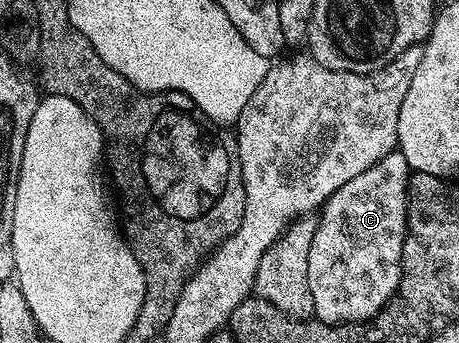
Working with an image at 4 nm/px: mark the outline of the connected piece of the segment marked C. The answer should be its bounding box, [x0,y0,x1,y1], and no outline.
[307,149,410,324]

